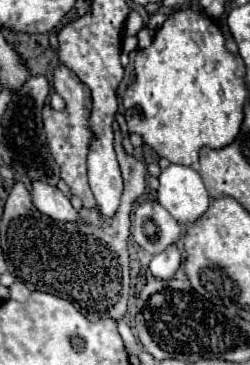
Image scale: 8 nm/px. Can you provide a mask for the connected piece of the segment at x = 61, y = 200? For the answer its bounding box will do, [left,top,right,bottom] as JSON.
[32,180,78,220]

